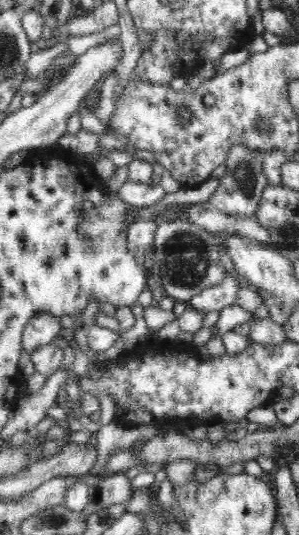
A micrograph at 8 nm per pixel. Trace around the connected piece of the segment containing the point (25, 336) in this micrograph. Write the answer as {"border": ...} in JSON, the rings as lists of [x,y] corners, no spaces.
{"border":[[[37,313],[30,317],[28,325],[21,335],[21,343],[29,356],[38,347],[55,341],[63,329],[62,321],[49,313]]]}

